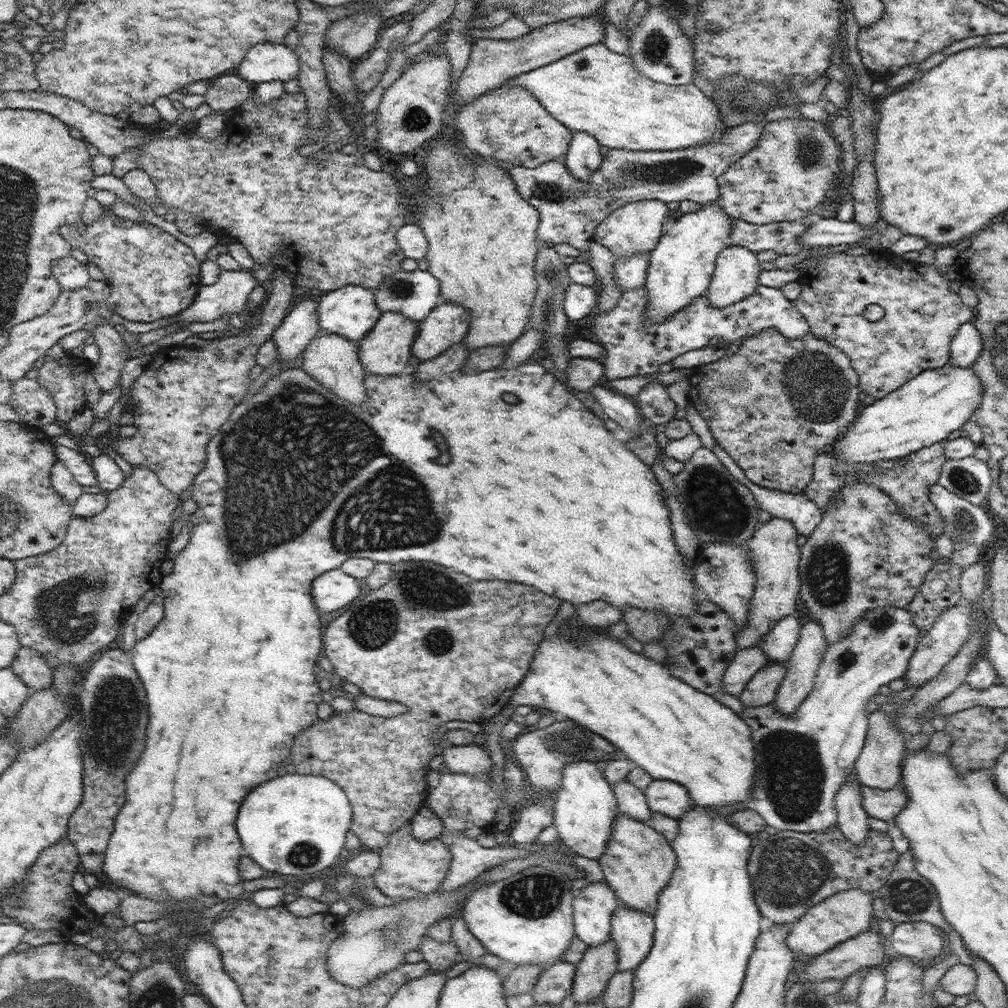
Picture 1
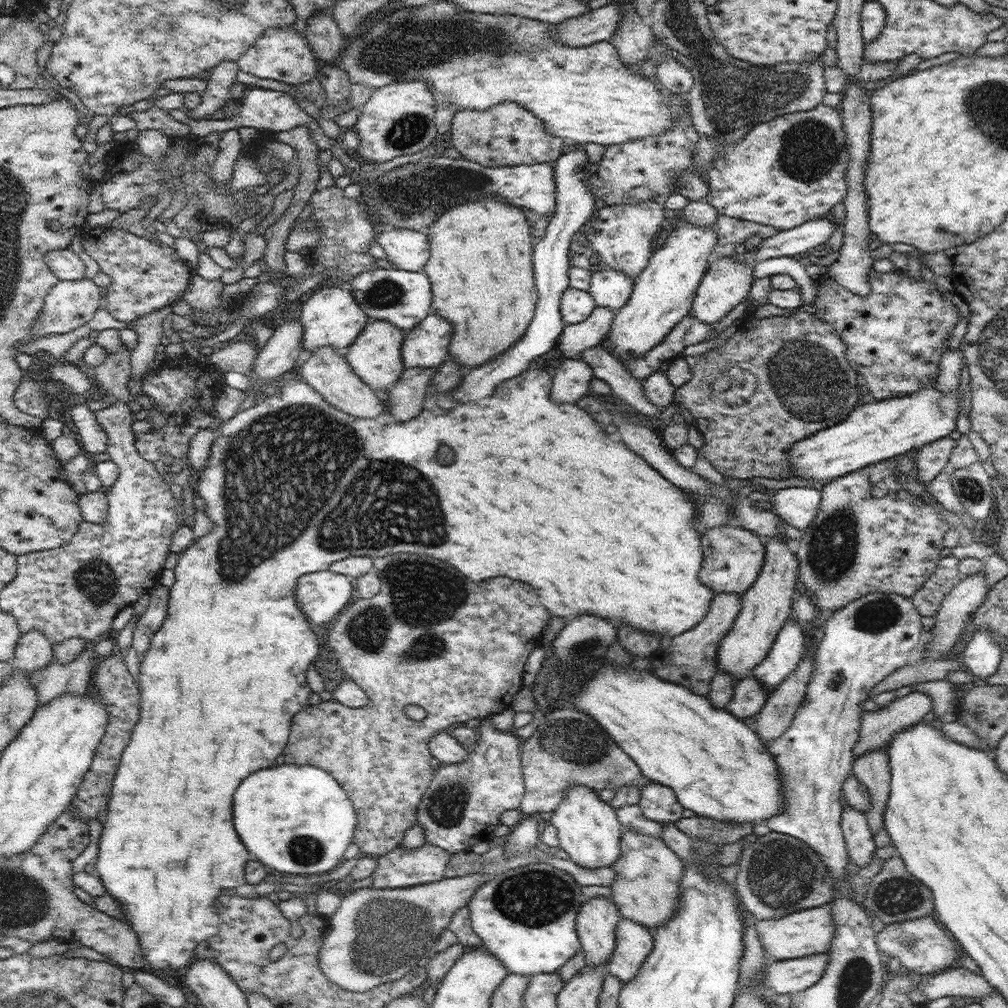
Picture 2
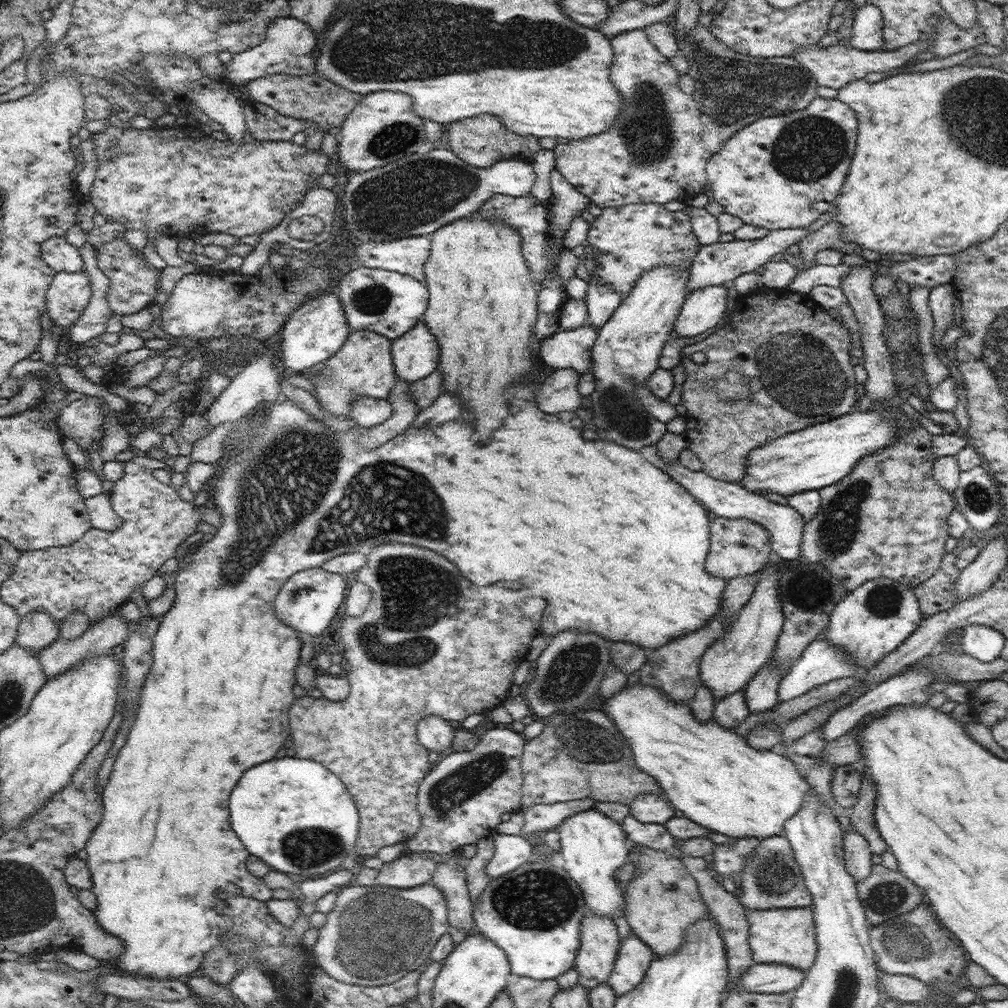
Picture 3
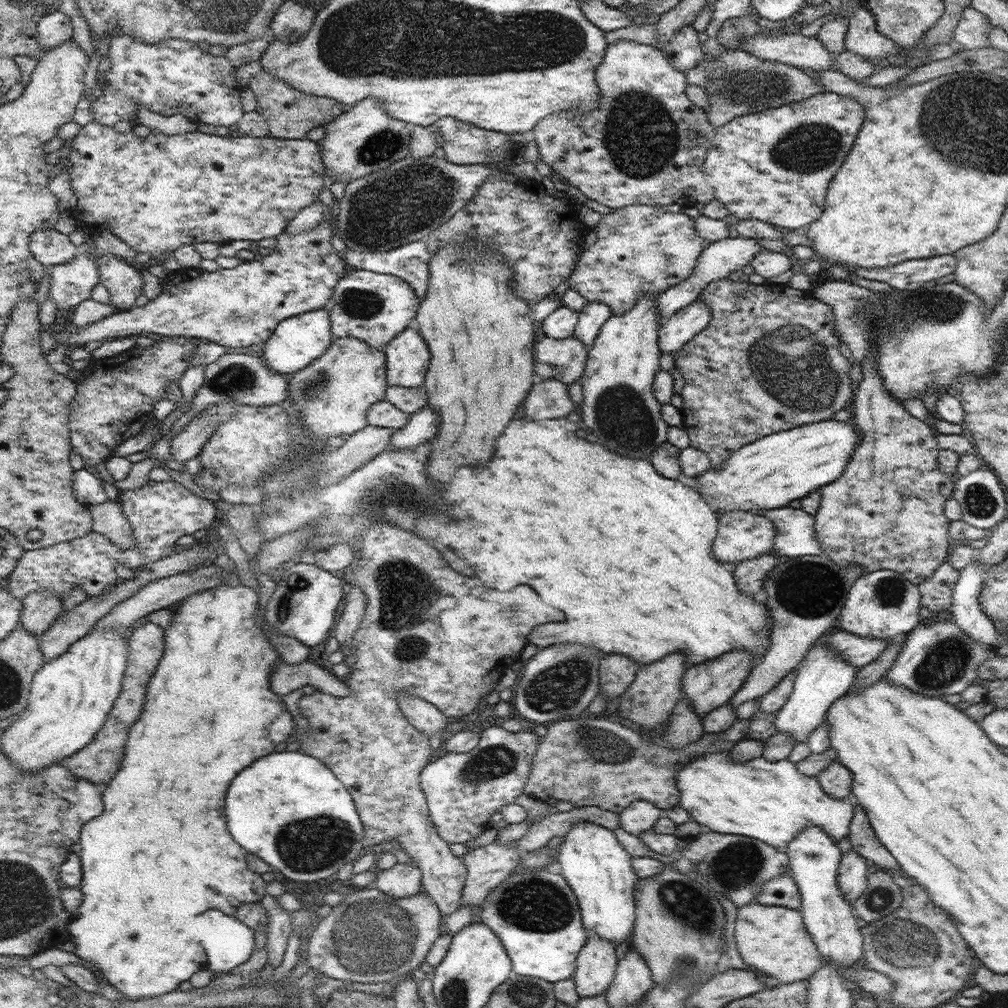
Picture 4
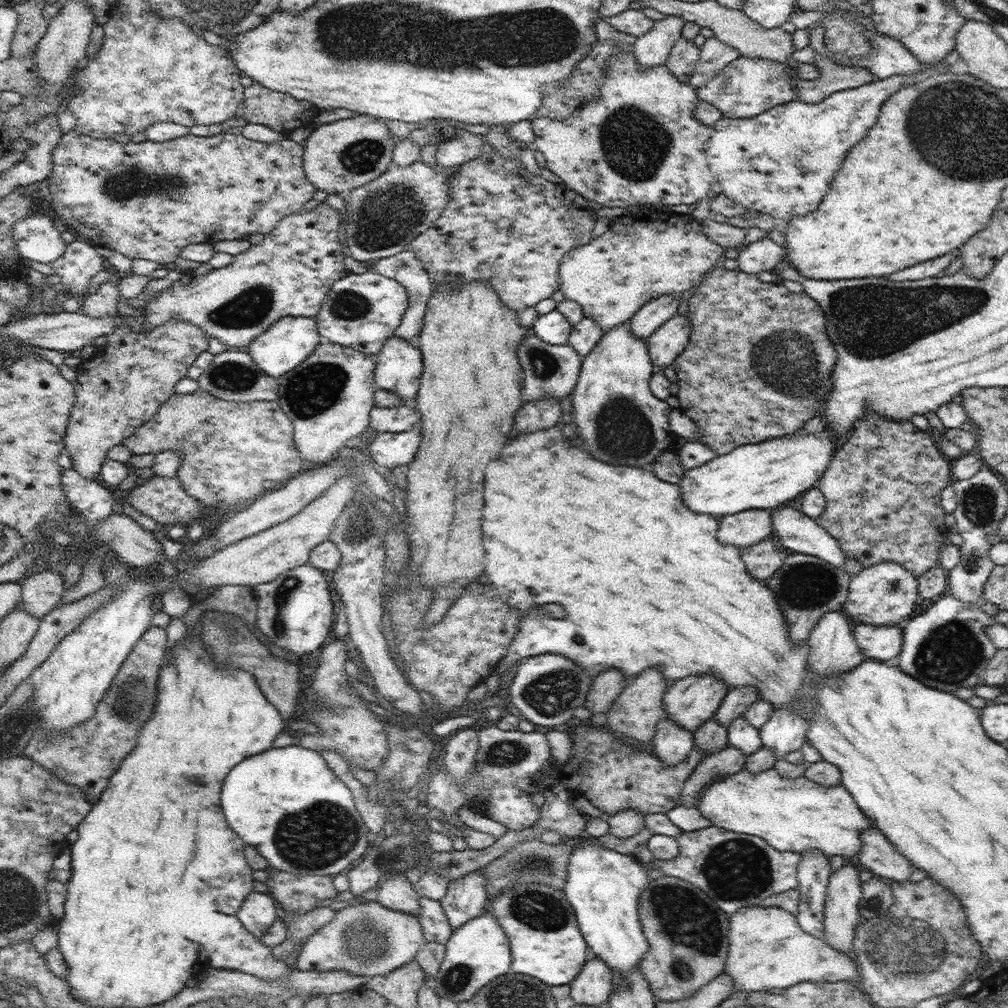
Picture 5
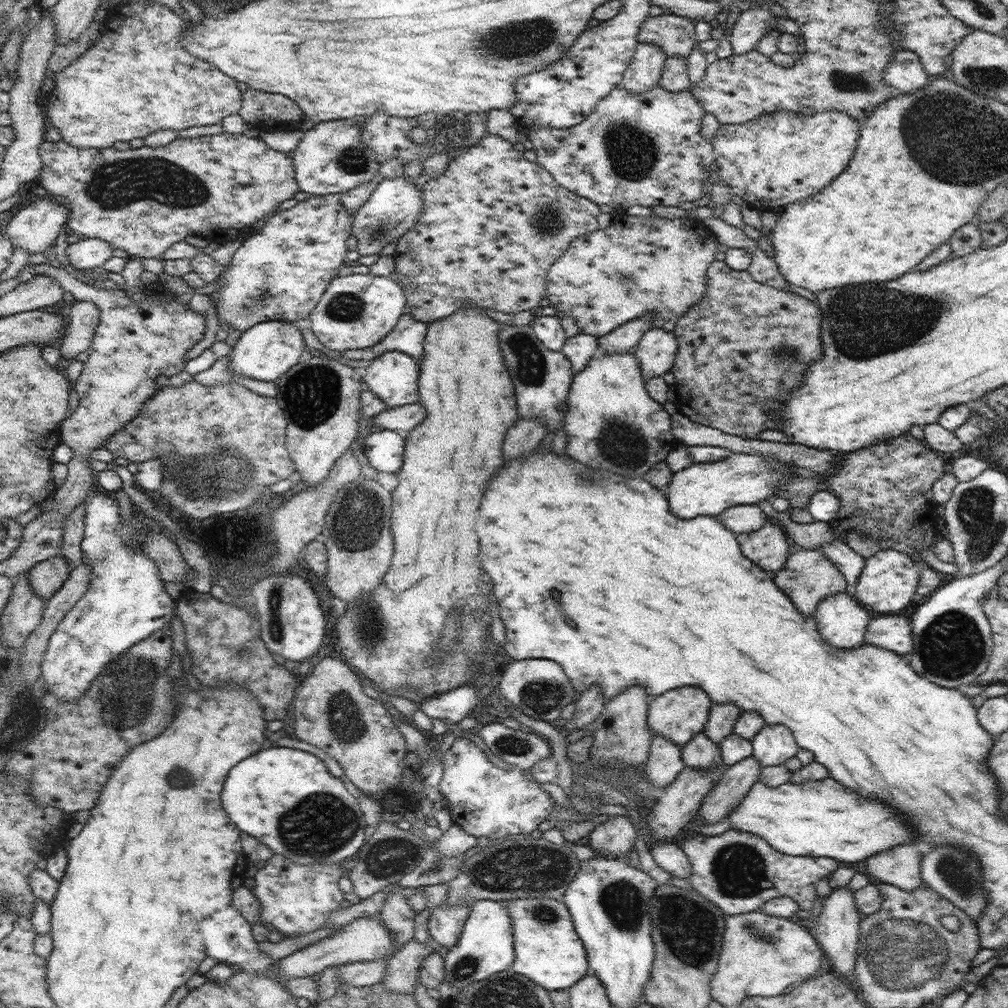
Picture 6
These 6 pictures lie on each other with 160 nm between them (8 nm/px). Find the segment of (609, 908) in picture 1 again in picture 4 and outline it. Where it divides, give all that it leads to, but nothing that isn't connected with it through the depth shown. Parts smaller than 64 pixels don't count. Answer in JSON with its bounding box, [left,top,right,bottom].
[572,932,617,997]

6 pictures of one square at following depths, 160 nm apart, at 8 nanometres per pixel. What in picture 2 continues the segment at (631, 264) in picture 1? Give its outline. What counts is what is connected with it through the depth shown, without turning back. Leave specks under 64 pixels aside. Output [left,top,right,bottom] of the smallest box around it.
[588,269,635,311]

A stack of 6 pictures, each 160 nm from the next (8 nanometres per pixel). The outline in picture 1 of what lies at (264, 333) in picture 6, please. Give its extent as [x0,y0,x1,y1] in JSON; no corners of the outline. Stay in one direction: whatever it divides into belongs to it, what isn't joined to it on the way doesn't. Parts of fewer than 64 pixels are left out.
[318,285,382,345]

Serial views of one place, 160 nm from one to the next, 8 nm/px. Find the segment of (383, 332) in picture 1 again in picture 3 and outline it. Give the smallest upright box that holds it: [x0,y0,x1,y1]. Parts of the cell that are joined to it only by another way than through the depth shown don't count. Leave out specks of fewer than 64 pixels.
[312,330,398,417]

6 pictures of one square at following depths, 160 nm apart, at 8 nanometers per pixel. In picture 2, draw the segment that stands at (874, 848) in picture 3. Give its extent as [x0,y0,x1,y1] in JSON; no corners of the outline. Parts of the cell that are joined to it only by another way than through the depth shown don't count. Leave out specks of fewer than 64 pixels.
[853,747,891,834]

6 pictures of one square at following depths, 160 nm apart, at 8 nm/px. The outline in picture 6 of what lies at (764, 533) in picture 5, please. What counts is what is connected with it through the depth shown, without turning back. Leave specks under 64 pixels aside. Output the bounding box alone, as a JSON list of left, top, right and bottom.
[720,504,771,535]

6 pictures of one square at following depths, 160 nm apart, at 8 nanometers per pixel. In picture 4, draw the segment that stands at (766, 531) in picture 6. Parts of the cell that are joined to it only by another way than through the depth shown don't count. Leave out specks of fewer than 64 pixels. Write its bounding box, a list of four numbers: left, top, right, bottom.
[734,552,779,595]

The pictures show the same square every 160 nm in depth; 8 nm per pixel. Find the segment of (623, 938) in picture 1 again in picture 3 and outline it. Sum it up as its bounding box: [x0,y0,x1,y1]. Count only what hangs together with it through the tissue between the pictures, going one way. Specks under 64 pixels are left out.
[607,932,655,998]

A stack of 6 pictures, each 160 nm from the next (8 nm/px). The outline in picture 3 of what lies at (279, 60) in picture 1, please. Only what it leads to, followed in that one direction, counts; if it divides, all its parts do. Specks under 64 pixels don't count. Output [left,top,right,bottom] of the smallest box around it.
[225,16,318,86]

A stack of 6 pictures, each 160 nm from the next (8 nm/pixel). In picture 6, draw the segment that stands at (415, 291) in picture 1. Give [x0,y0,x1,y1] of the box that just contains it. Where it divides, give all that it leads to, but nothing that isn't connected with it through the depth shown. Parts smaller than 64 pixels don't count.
[309,275,406,350]

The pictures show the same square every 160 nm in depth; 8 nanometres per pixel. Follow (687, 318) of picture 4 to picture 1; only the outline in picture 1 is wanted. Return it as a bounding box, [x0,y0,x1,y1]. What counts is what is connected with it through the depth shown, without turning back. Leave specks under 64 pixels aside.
[705,246,761,307]

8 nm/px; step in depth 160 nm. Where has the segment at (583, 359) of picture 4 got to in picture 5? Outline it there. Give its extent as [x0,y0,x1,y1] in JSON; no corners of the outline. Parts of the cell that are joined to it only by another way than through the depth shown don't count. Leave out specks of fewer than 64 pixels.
[518,332,583,402]

